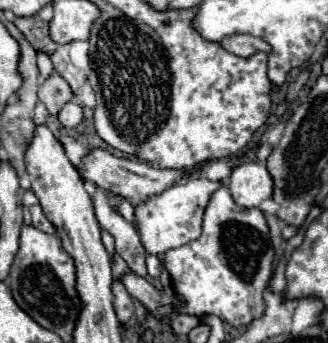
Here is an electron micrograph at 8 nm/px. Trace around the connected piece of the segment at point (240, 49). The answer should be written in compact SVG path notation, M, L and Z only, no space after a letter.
M248 34L227 36L221 40L221 46L223 46L227 52L233 52L233 46L235 46L235 54L237 54L237 56L251 56L251 54L257 52L257 50L261 50L261 52L271 52L271 46L269 46L265 40L259 40L259 38Z

